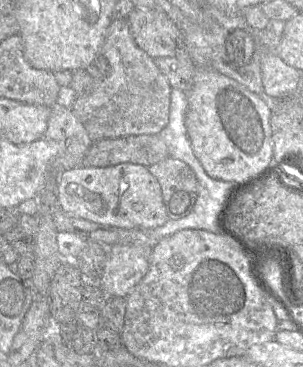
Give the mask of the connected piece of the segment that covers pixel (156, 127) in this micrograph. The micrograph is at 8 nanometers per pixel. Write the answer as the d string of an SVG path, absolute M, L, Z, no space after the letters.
M126 18L112 20L107 29L102 54L109 64L107 75L101 80L94 80L93 91L87 96L77 97L71 106L73 113L86 129L90 139L99 141L131 135L159 134L169 121L172 87L156 66L153 58L135 44Z

